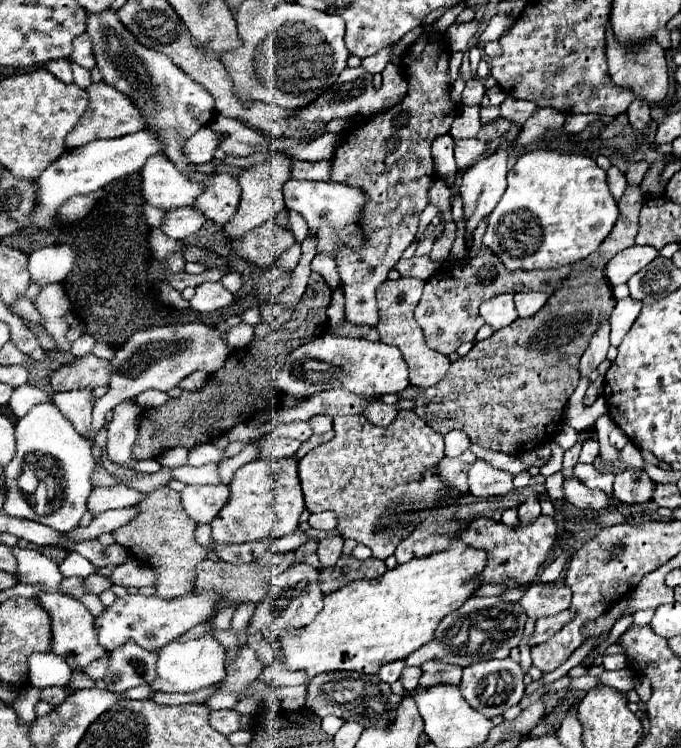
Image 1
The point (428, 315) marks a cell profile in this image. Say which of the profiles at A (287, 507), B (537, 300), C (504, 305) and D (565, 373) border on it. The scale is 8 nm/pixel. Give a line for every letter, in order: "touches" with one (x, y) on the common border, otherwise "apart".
A: apart
B: touches (533, 291)
C: touches (489, 299)
D: touches (563, 281)

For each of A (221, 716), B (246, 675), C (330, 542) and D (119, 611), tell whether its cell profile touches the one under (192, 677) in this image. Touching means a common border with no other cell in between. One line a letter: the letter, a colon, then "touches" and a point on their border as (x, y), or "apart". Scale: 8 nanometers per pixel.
A: apart
B: touches (225, 674)
C: apart
D: touches (167, 643)

